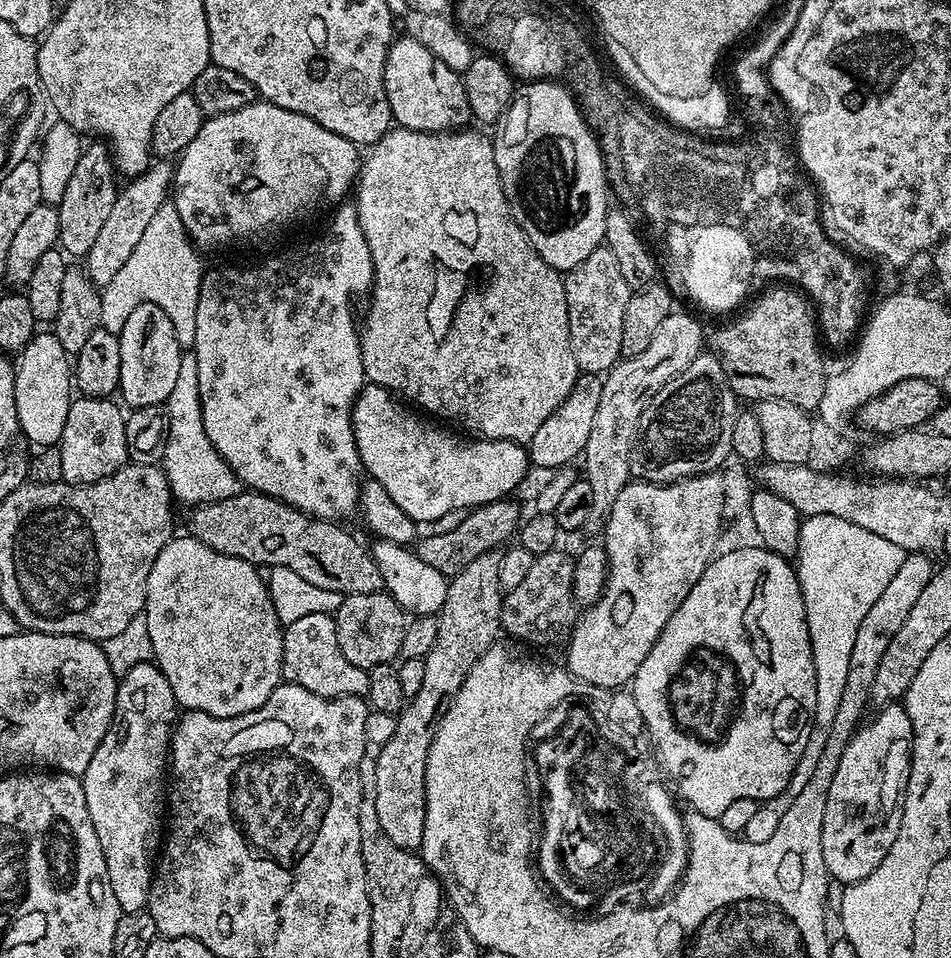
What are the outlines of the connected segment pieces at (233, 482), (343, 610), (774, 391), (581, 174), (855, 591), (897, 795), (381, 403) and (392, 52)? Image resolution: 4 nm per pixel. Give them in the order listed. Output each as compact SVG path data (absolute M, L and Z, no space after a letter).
M186 352L181 355L178 379L174 382L170 398L164 405L170 418L170 437L167 438L161 465L167 475L173 499L177 503L182 502L193 508L235 496L240 490L239 480L228 463L218 454L215 446L206 438L206 430L202 426L201 395L198 394L195 353Z
M387 591L345 596L334 613L334 619L338 646L354 666L371 670L379 664L392 664L400 656L406 629L406 613L400 603L393 596L389 596Z
M778 286L761 291L755 297L757 300L753 302L749 312L744 312L737 320L722 325L713 336L710 336L711 351L722 362L725 377L734 381L737 393L760 392L764 388L764 392L760 392L763 399L790 402L799 406L803 412L812 414L817 411L819 402L822 401L827 382L824 360L820 357L820 340L816 337L818 320L814 315L813 305L795 287L774 287Z
M552 80L521 83L515 89L499 128L500 133L492 140L492 149L512 216L518 226L522 226L536 253L557 272L567 274L604 244L610 189L604 171L604 156L596 137L588 129L575 95L563 83Z
M809 516L801 523L800 537L794 555L796 577L800 583L802 602L806 610L806 626L812 643L812 661L815 670L815 714L806 750L802 752L787 791L795 794L817 774L822 754L827 751L826 738L850 661L851 647L858 625L870 606L886 590L886 582L894 578L894 570L903 562L906 552L893 542L870 530L846 522L845 518Z
M893 702L891 704L885 704L877 712L880 713L878 713L872 721L869 722L868 720L867 722L861 723L859 728L856 729L856 732L850 738L845 748L845 753L835 761L837 763L836 769L830 772L828 782L826 814L822 814L822 858L826 862L826 870L828 871L829 877L831 877L833 881L841 880L841 885L844 886L862 882L862 878L874 874L874 870L878 870L878 862L882 862L882 858L886 858L890 846L894 846L894 838L898 838L898 830L900 829L904 793L908 786L908 775L912 769L912 723L906 714L903 703Z
M365 383L364 388L358 394L358 398L352 404L352 429L354 430L354 442L358 446L358 454L360 455L361 469L371 479L378 482L378 486L386 489L386 494L390 494L390 498L394 498L394 502L398 502L401 510L406 510L406 514L410 514L410 518L419 522L421 525L428 524L431 520L440 520L443 516L448 516L451 512L463 513L465 510L481 508L483 504L492 504L495 500L503 500L513 495L512 491L519 486L524 480L524 475L530 469L530 461L528 459L528 450L525 445L516 444L513 440L485 440L483 438L468 438L472 440L463 440L460 436L455 436L452 432L443 432L440 428L435 428L432 424L427 424L423 420L423 415L417 414L411 407L405 406L393 393L387 388L378 386L377 384Z
M415 35L393 39L386 54L384 85L393 121L401 128L419 132L454 132L473 119L461 73L450 70L446 62L438 62Z

